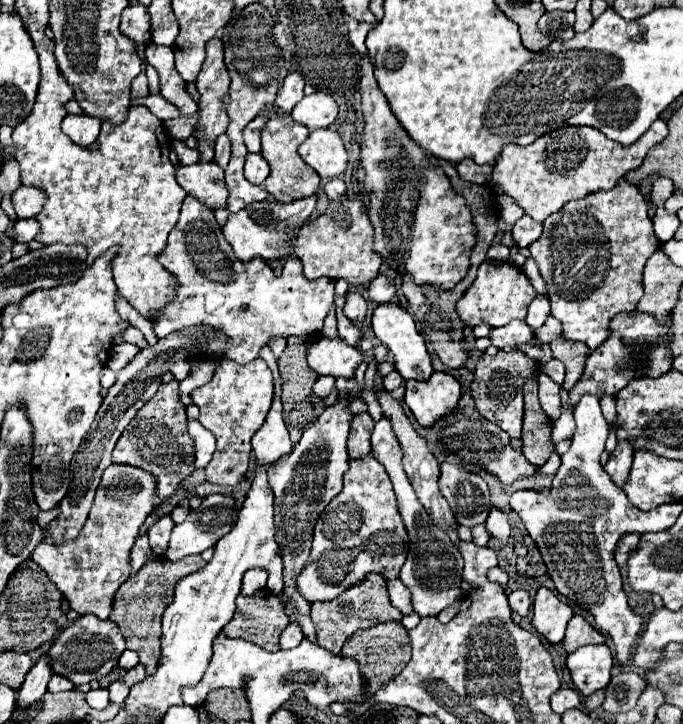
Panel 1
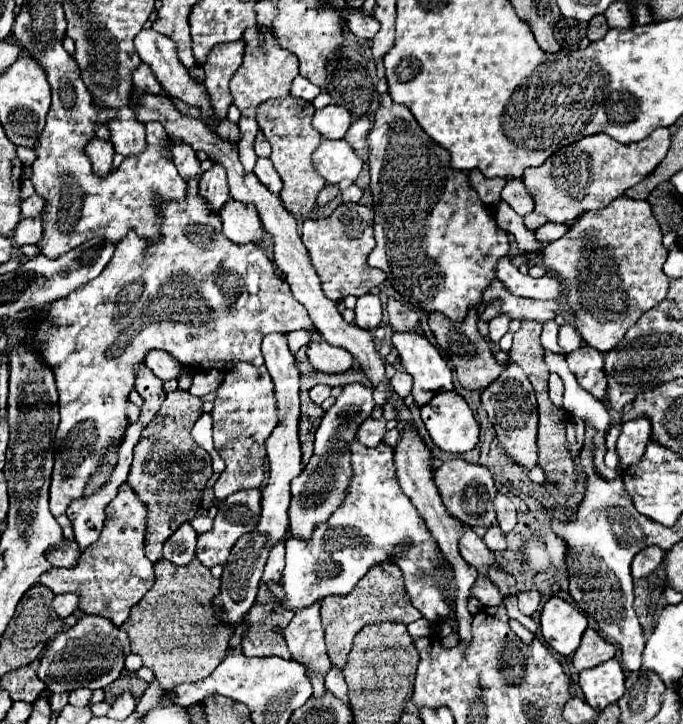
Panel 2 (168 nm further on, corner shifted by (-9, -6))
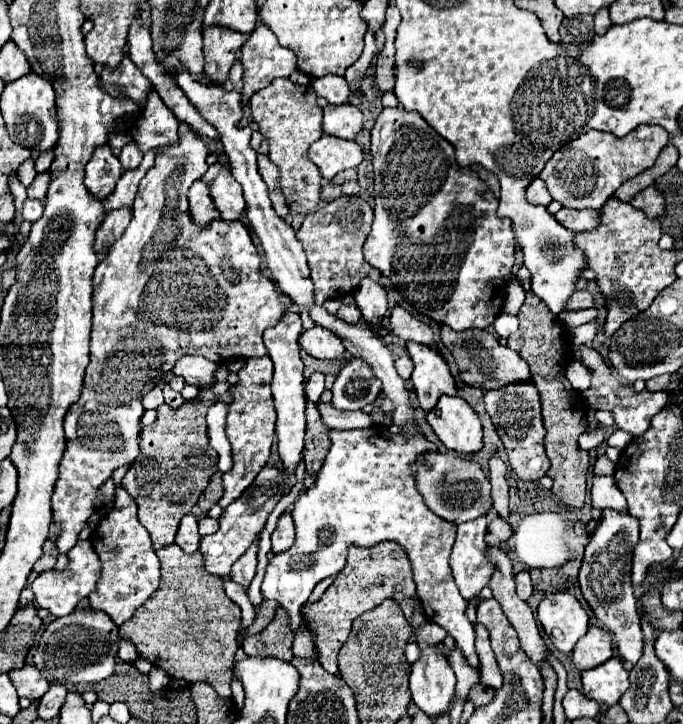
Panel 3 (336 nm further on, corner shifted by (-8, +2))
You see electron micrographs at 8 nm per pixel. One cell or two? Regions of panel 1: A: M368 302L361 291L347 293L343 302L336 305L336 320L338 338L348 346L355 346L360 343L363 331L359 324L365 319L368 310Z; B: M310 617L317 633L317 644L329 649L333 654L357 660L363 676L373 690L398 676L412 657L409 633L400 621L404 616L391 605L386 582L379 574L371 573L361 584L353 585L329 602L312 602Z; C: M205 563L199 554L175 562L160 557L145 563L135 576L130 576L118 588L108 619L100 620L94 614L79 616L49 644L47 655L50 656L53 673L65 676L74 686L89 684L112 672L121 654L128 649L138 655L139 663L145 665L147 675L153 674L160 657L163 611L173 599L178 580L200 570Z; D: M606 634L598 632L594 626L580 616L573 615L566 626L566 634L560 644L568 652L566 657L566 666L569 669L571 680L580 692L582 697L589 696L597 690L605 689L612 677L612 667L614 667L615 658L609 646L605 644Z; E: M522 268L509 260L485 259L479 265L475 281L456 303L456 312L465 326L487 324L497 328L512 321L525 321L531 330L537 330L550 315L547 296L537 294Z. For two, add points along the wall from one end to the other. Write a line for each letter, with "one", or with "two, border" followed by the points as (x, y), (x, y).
A: two, border (343, 302), (342, 312), (351, 321), (358, 324)
B: two, border (400, 621), (382, 621), (372, 627), (358, 629), (342, 645), (340, 654)
C: two, border (108, 619), (116, 624), (124, 638), (126, 648)
D: two, border (604, 643), (581, 645), (568, 653)
E: two, border (537, 294), (528, 304), (524, 317), (525, 320)

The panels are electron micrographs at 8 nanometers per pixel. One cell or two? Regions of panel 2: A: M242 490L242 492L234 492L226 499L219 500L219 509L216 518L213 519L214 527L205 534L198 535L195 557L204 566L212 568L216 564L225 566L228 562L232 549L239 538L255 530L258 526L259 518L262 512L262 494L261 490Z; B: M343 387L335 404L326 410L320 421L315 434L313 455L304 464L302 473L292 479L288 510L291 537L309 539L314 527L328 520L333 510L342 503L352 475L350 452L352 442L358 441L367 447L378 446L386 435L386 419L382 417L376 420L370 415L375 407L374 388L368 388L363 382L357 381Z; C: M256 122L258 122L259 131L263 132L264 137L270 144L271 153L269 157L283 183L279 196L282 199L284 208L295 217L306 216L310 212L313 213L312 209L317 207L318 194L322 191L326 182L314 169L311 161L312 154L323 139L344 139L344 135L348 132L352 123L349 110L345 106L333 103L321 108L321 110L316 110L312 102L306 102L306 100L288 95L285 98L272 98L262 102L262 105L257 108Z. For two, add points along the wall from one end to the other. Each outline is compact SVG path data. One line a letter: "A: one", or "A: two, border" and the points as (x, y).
A: one
B: two, border (370, 417), (357, 428), (355, 433), (356, 440)
C: two, border (316, 110), (311, 117), (311, 123), (323, 138)

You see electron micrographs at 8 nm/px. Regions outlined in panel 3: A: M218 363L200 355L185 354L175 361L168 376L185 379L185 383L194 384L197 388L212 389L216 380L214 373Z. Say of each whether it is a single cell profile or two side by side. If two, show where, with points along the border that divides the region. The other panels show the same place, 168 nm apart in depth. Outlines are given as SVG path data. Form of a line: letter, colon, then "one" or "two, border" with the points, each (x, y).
A: one

